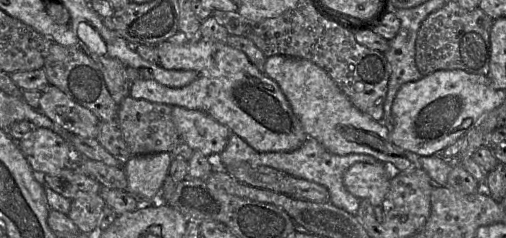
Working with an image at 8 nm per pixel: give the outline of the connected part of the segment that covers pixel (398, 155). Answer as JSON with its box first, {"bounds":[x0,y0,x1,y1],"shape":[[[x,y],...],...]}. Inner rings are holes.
{"bounds":[264,55,420,171],"shape":[[[274,55],[266,59],[264,74],[279,85],[308,138],[317,140],[330,153],[335,155],[367,154],[382,163],[391,163],[394,169],[400,171],[420,167],[419,155],[405,151],[391,142],[390,126],[384,122],[375,121],[356,108],[330,75],[315,63],[302,58]]]}

